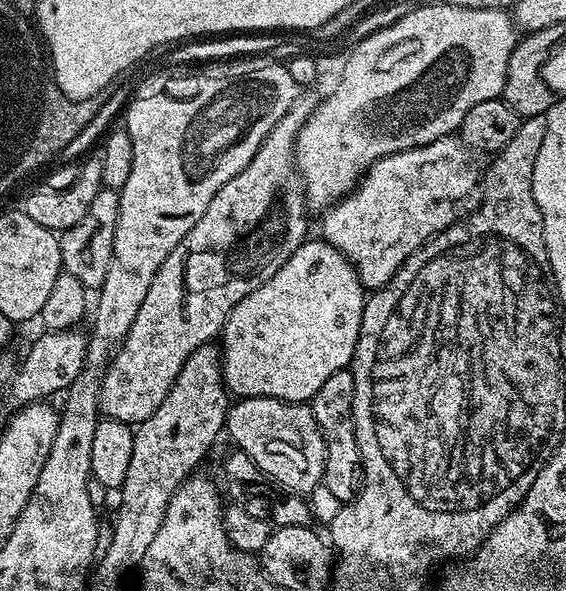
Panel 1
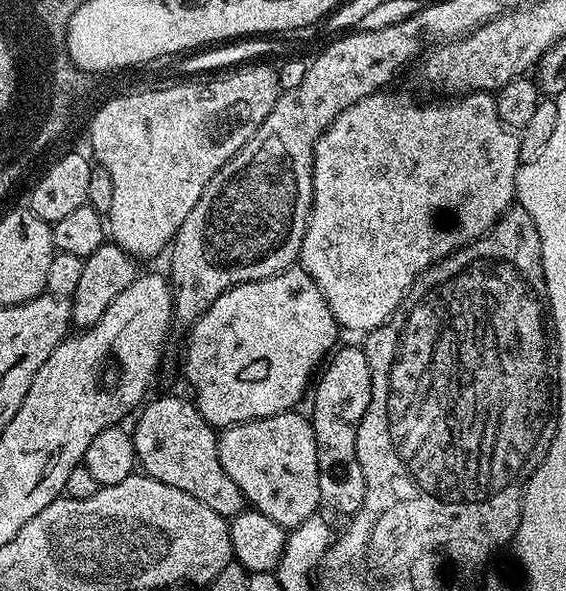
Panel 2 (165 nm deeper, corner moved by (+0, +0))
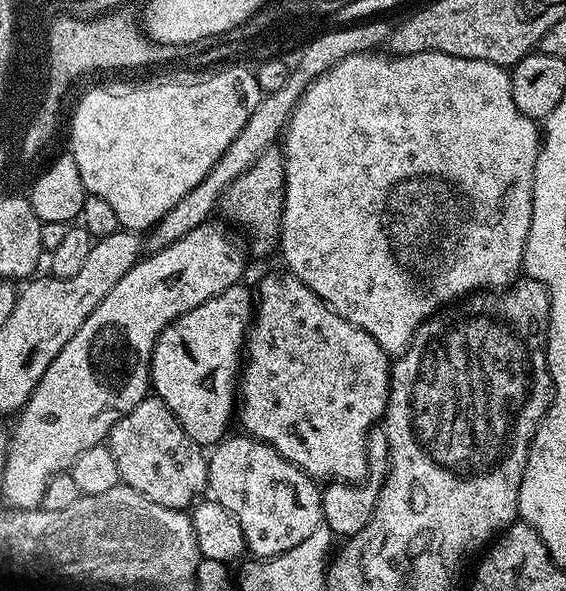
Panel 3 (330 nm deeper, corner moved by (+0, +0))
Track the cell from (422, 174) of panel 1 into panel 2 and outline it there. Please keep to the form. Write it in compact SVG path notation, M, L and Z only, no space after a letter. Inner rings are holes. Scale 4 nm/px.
M387 91L375 92L373 96L354 102L321 134L314 150L314 174L312 175L312 209L308 215L306 234L298 257L299 267L306 269L310 278L322 290L337 325L341 329L349 328L352 332L367 334L382 326L398 310L406 298L410 286L432 264L446 258L464 245L487 236L496 224L496 219L504 211L513 207L516 195L516 172L522 163L520 158L519 135L502 122L498 114L495 95L491 92L470 92L455 97L453 104L412 104L408 96L387 96Z

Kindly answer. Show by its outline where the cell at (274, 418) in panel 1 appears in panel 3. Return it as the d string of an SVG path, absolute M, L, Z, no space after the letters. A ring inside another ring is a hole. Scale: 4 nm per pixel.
M229 434L211 449L208 456L208 486L207 491L211 499L217 500L226 510L230 510L240 519L244 530L246 548L253 557L267 558L277 556L286 550L294 550L298 542L303 542L314 534L316 528L321 527L322 488L313 477L294 462L287 460L282 454L265 440L256 440L247 434Z

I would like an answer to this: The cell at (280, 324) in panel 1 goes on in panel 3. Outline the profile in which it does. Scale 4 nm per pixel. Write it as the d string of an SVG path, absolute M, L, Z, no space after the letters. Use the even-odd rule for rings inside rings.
M243 283L235 284L226 289L222 294L218 294L214 298L210 298L206 302L202 302L202 306L194 306L194 310L190 310L186 314L182 314L174 322L170 322L160 331L160 336L156 339L156 345L152 351L152 363L150 365L150 388L155 395L159 396L162 402L166 402L166 406L170 406L170 410L178 418L178 422L182 426L182 430L186 430L186 434L190 434L190 438L194 438L194 442L201 446L215 446L229 435L231 424L234 424L234 413L238 408L238 377L242 371L242 357L246 347L246 337L248 334L248 326L252 323L254 315L254 292L250 287L244 288Z

